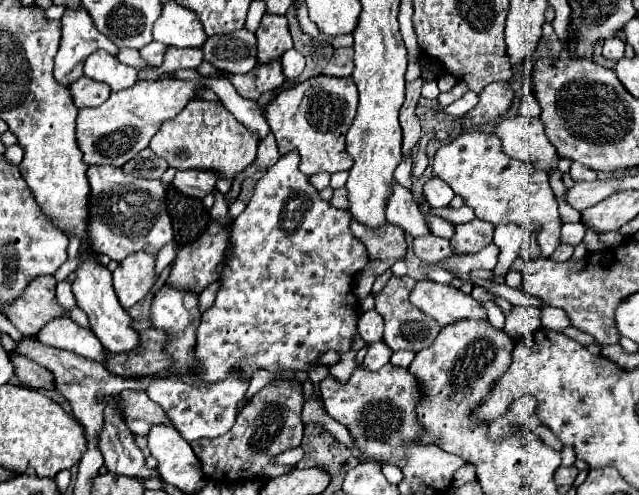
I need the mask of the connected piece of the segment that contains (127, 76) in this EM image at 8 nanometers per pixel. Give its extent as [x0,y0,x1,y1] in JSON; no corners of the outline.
[85,50,139,90]

